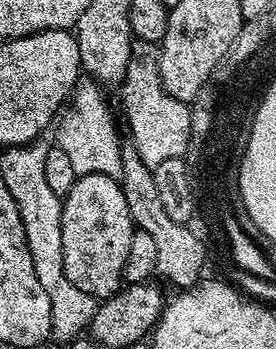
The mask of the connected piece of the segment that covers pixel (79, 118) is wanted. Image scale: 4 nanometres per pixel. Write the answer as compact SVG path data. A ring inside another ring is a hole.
M80 78L57 123L57 128L59 127L57 145L65 149L65 153L69 153L69 161L76 176L93 173L112 177L119 175L121 143L115 140L115 123L111 120L111 111L107 108L107 99L103 96L103 91L104 88L94 79Z

